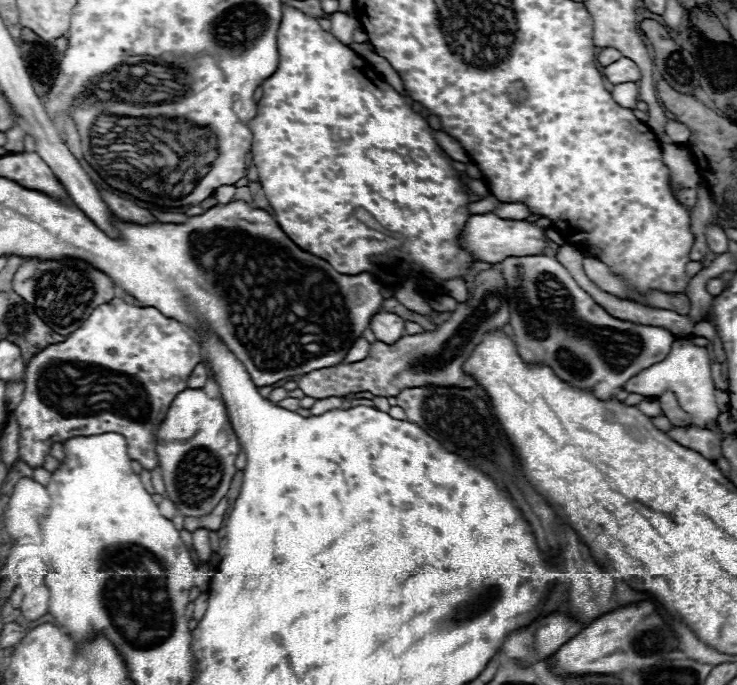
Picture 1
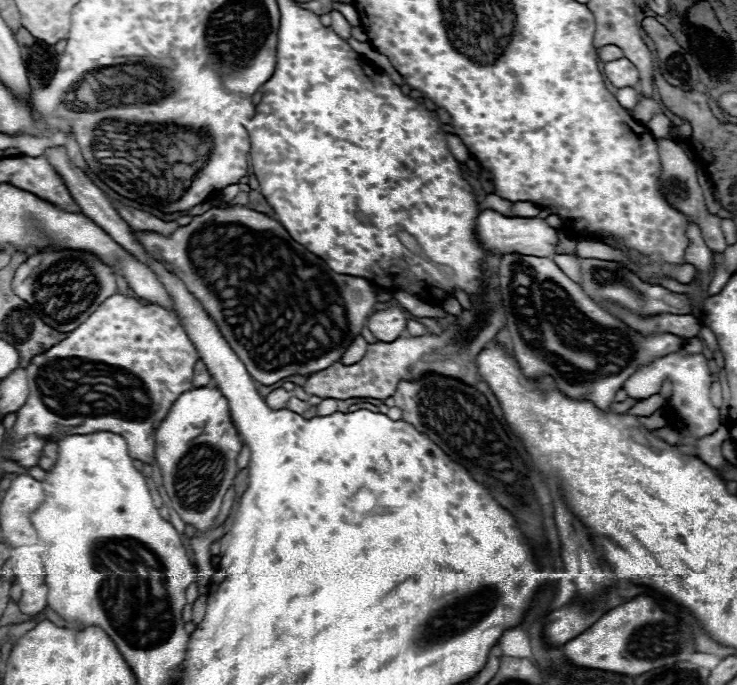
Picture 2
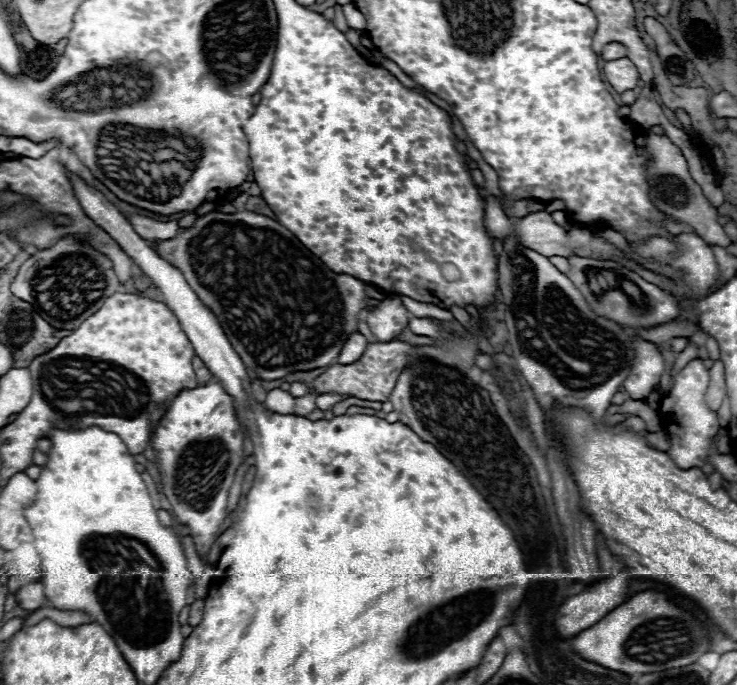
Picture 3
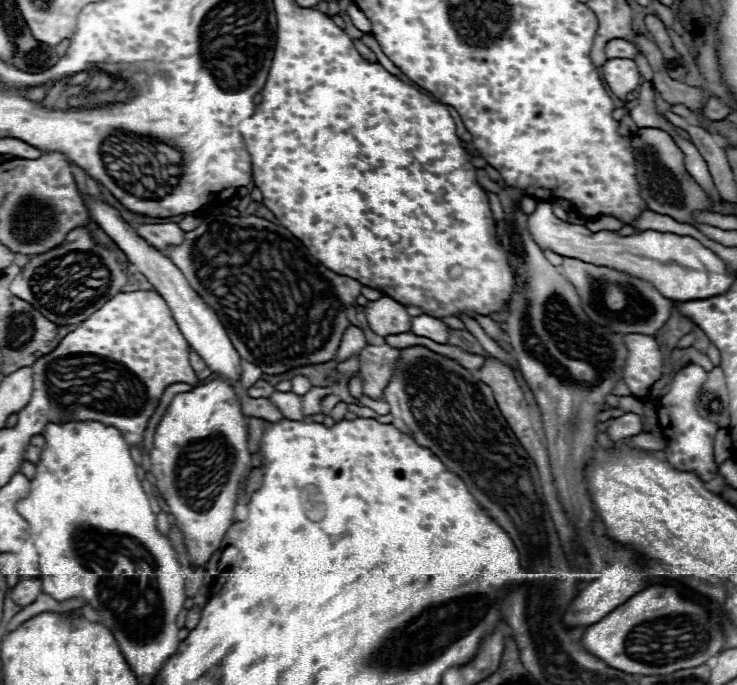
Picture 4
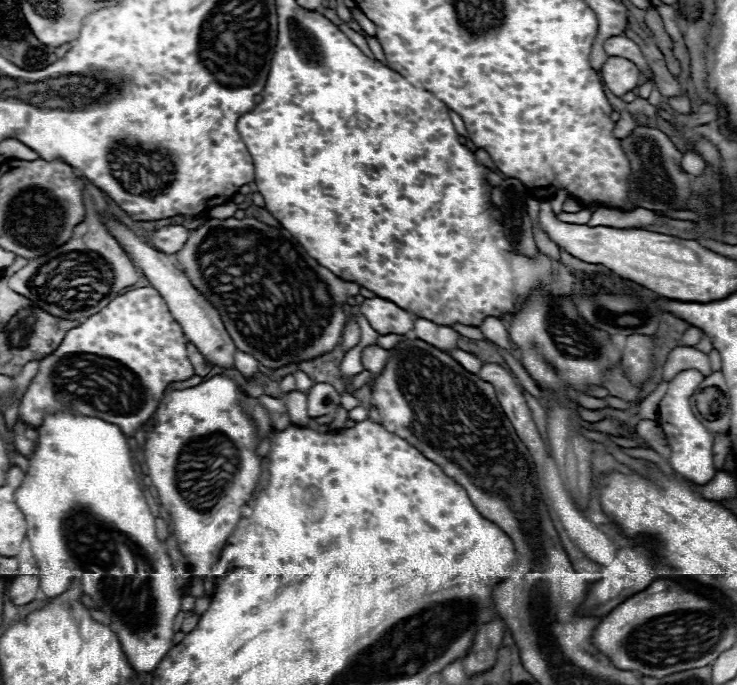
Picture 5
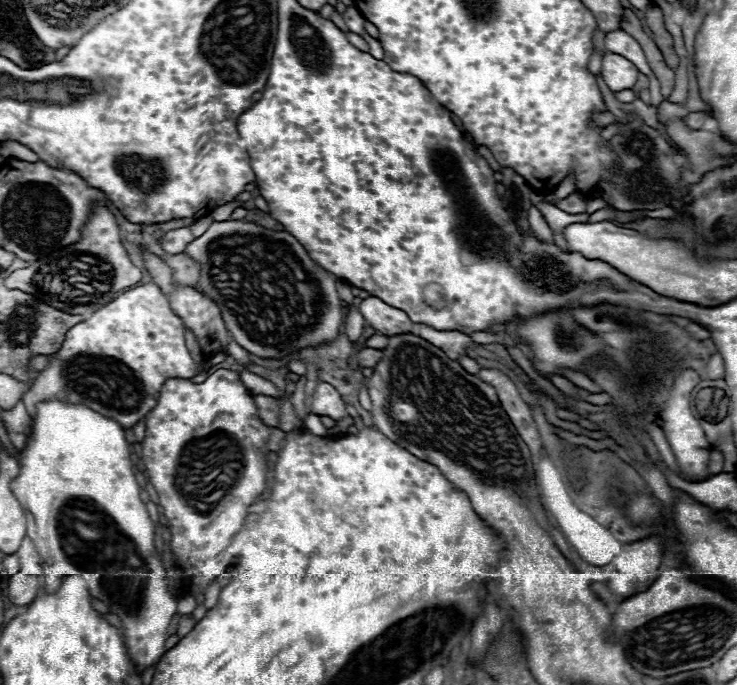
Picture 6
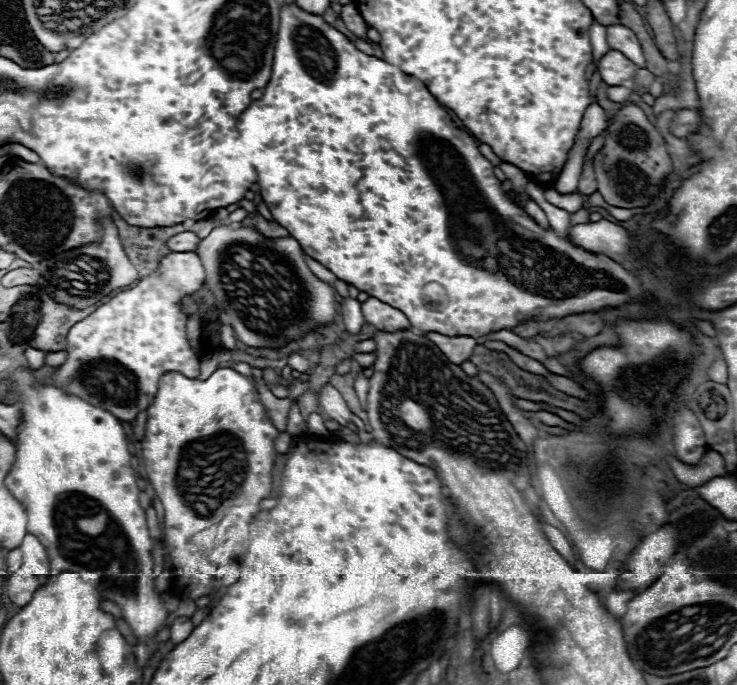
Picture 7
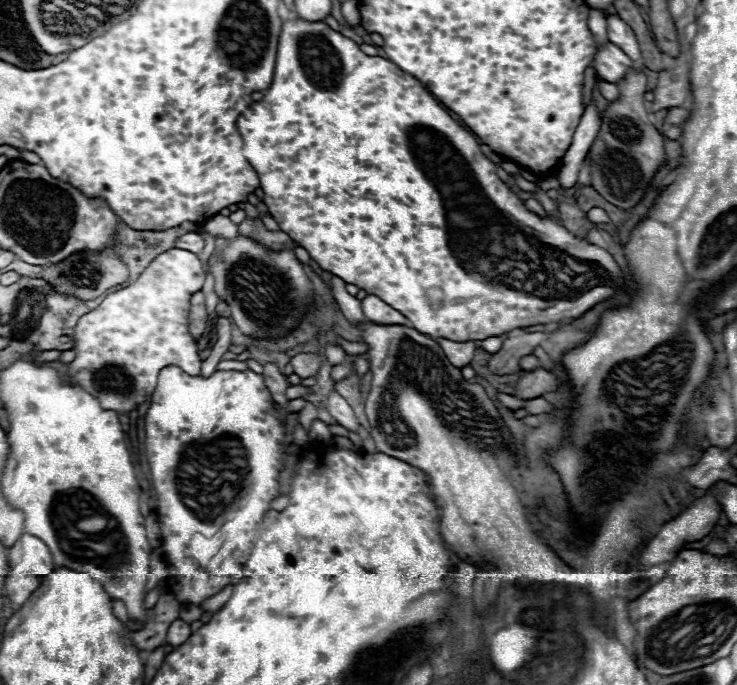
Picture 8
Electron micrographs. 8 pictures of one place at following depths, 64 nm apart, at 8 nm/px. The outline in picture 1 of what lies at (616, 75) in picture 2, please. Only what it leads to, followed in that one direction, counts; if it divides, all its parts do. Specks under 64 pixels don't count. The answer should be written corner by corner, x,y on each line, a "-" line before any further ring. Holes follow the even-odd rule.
620,58
614,64
604,68
604,76
612,82
612,84
622,84
622,82
638,82
640,80
640,70
638,66
628,60
628,58

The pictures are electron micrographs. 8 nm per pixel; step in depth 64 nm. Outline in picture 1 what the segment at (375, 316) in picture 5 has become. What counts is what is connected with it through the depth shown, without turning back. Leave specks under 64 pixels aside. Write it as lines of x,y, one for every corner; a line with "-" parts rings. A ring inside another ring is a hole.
378,312
370,320
370,330
374,332
376,340
386,342
386,344
394,344
398,338
404,336
404,320
396,314
390,314
390,312

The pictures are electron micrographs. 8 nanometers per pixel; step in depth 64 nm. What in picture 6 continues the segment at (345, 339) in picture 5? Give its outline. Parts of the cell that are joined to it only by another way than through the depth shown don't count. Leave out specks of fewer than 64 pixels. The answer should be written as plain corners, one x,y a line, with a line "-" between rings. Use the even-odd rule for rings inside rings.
354,300
354,304
350,304
350,312
346,316
346,336
350,342
356,342
362,334
362,328
364,328
364,316
358,312
358,304
362,301

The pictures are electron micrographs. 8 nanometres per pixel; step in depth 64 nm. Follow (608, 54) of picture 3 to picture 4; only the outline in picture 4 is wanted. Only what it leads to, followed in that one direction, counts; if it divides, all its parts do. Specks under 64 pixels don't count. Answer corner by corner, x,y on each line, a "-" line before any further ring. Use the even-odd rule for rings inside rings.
610,40
606,44
606,56
608,58
634,58
636,56
636,48
626,42
626,40

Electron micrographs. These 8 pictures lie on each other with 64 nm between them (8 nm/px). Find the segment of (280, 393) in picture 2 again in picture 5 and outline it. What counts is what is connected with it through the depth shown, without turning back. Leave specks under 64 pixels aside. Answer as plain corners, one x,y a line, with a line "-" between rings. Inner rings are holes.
288,392
282,396
288,408
288,416
294,424
306,426
308,424
308,414
306,414
306,394
304,392

